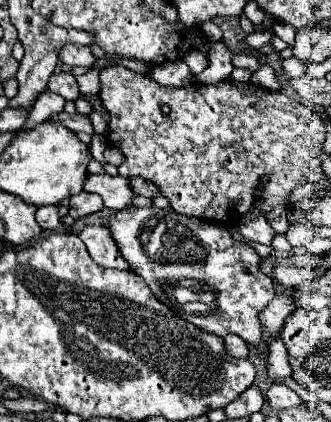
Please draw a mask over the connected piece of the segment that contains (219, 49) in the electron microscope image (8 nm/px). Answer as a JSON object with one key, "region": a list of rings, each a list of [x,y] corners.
{"region":[[[223,41],[213,43],[209,55],[211,55],[211,61],[209,61],[207,69],[197,73],[195,79],[199,83],[219,83],[219,81],[229,79],[229,75],[233,71],[233,65],[231,65],[233,53],[227,49],[227,45]]]}

